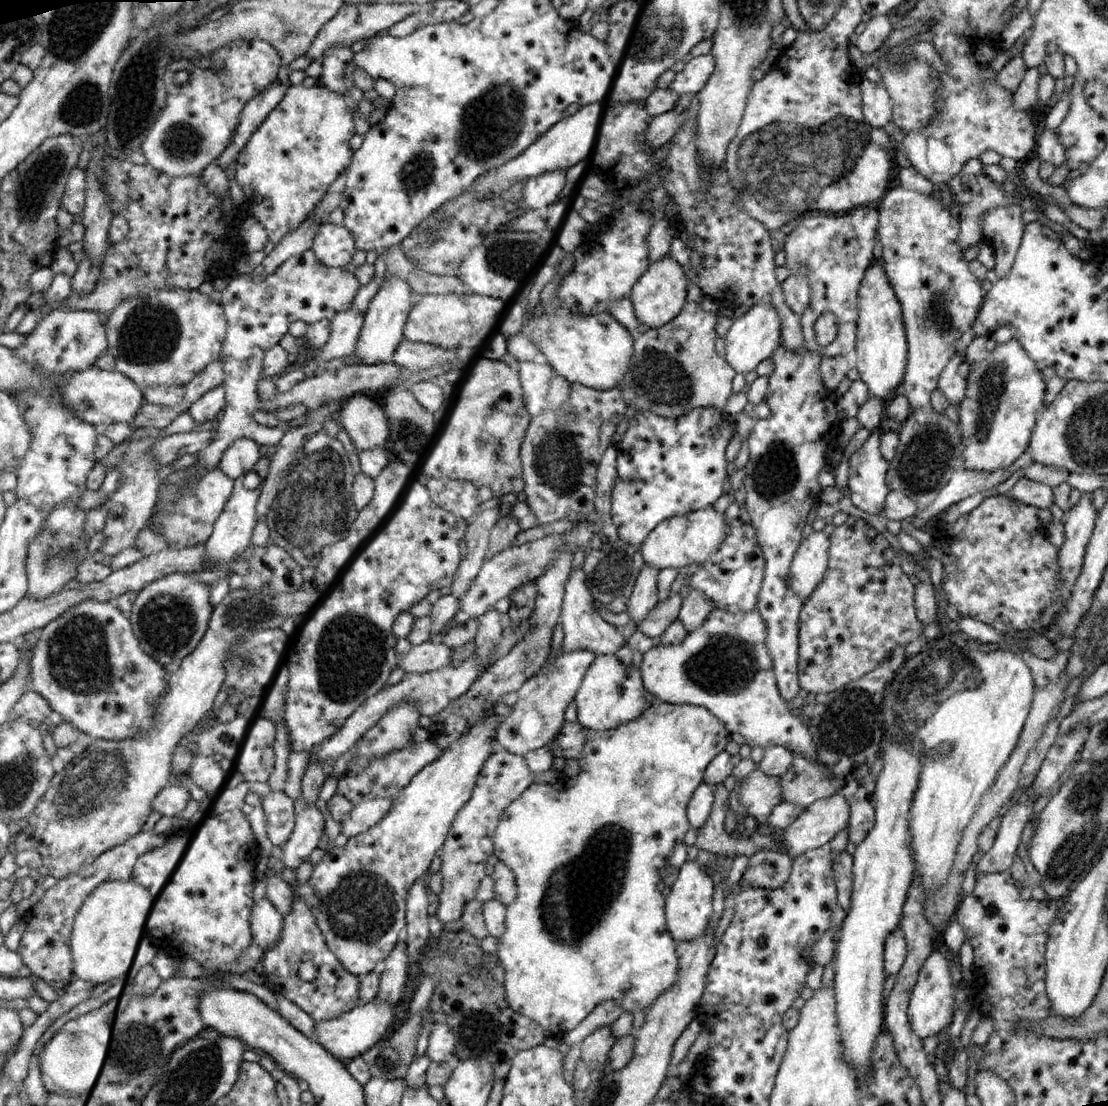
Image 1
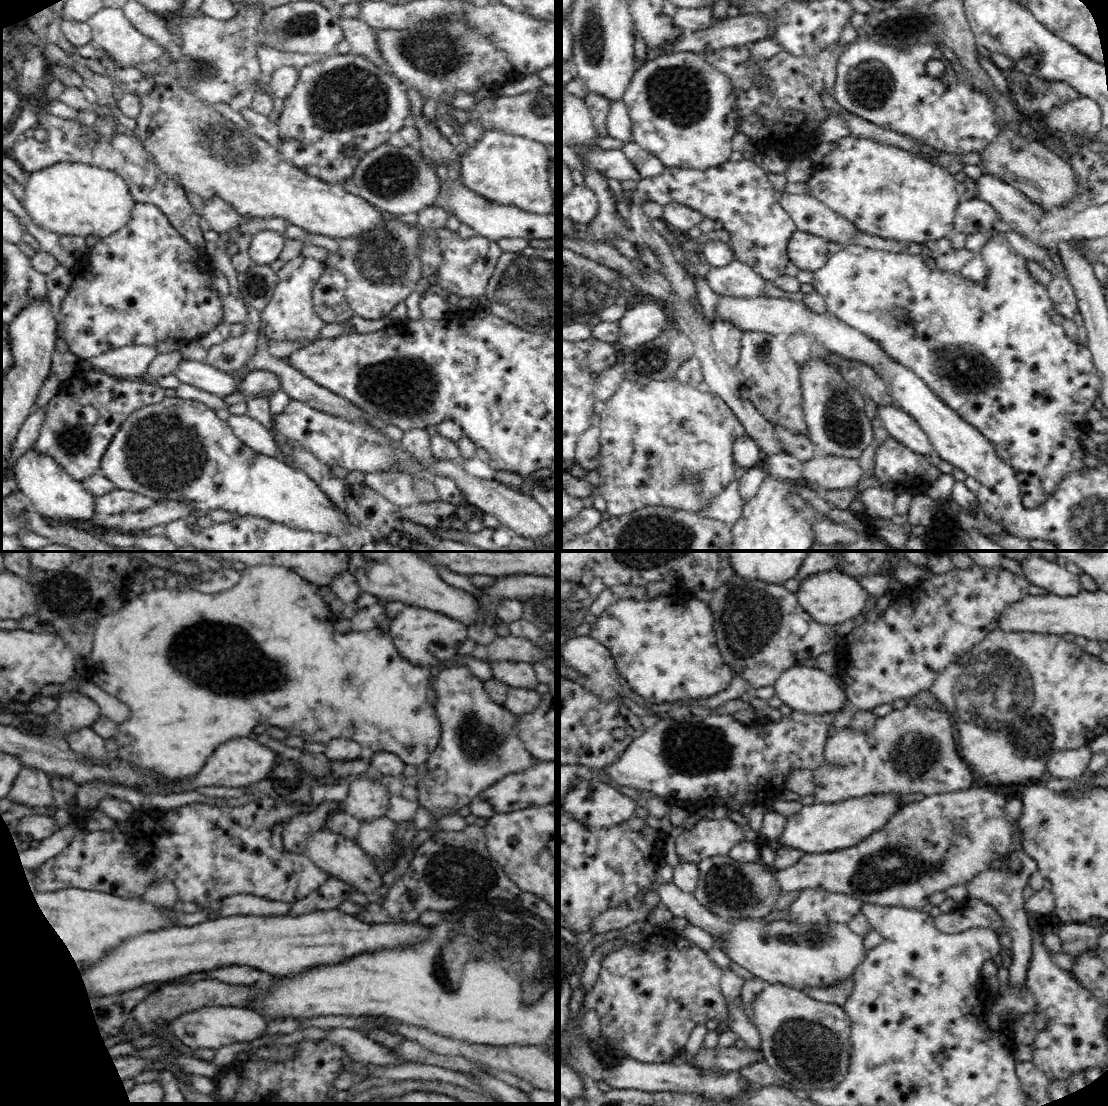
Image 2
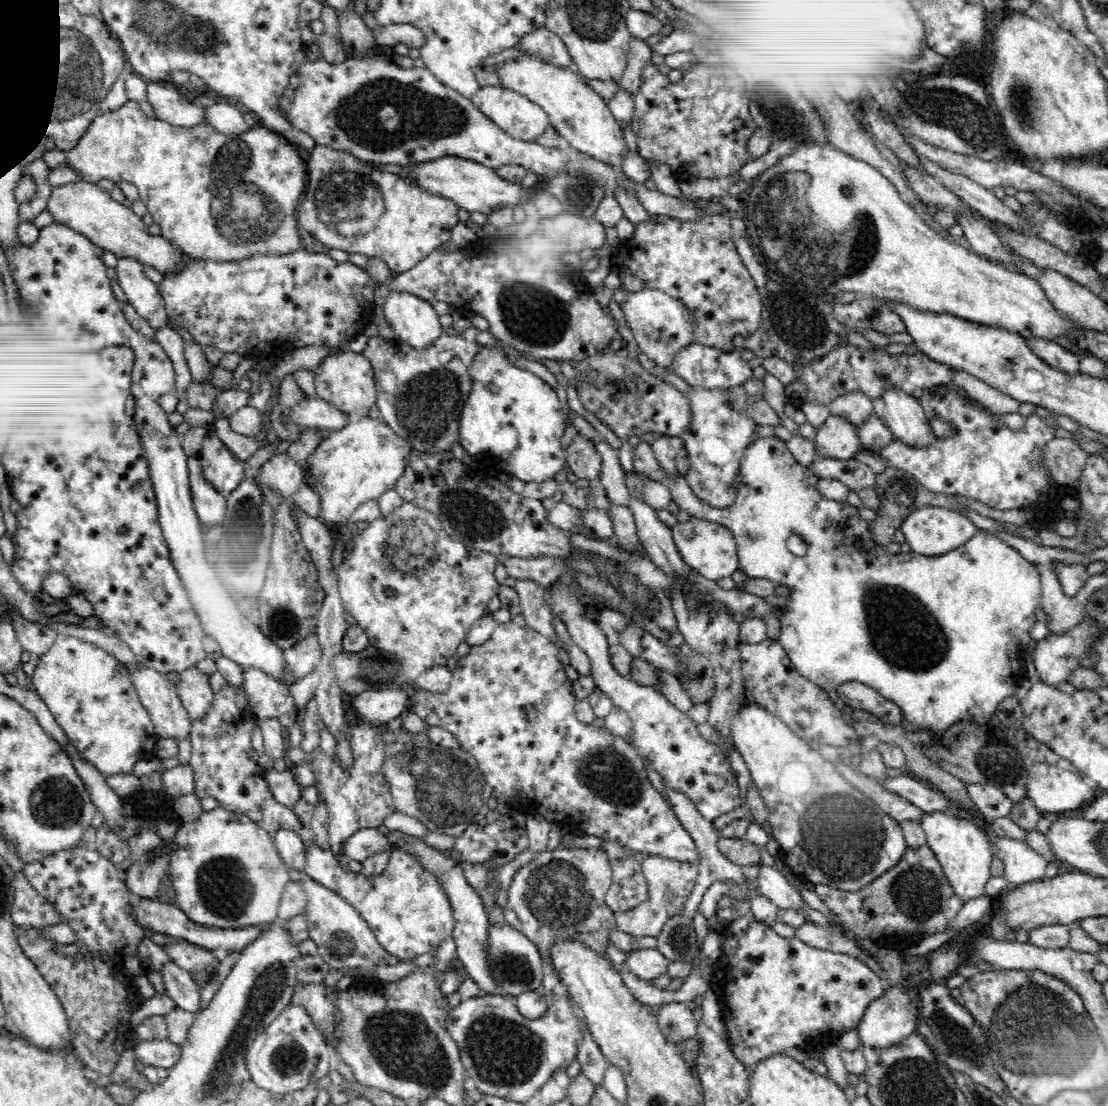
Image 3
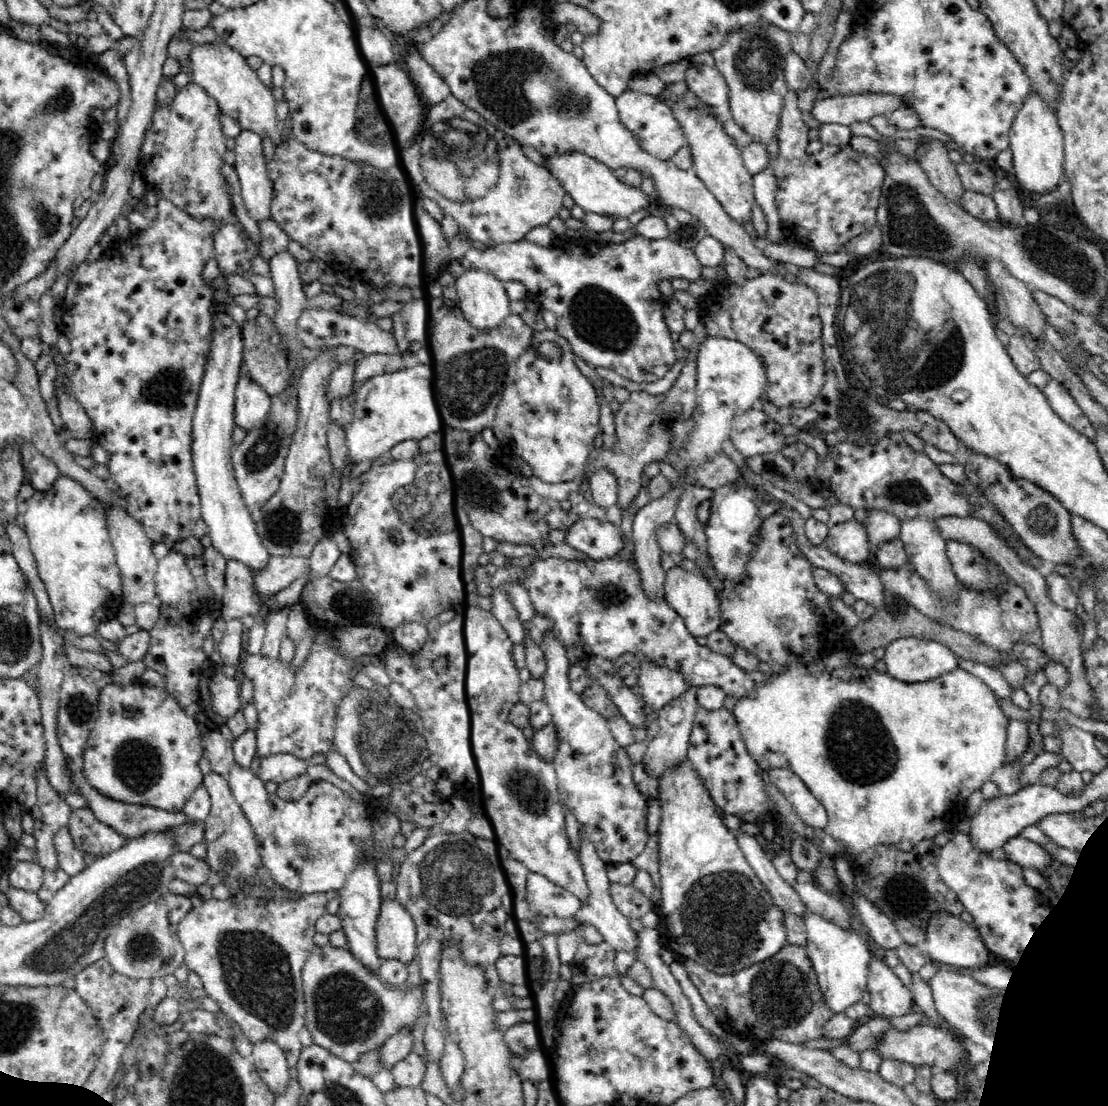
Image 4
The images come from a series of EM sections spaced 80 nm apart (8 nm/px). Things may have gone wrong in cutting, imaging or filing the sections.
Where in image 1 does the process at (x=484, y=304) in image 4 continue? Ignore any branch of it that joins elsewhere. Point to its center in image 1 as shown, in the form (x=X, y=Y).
(x=752, y=335)

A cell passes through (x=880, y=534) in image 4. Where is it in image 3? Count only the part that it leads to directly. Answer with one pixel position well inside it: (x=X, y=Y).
(x=855, y=409)

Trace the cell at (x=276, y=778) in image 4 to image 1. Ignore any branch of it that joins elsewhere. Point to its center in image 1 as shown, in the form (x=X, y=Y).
(x=236, y=461)

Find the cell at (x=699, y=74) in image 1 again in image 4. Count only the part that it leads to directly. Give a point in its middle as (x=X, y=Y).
(x=248, y=161)

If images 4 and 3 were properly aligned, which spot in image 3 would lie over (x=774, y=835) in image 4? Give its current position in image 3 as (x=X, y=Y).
(x=859, y=746)

